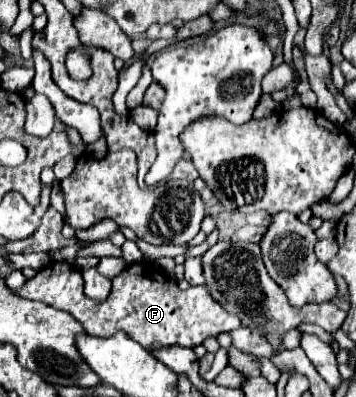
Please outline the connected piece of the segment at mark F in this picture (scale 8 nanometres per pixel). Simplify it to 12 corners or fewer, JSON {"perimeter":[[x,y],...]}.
{"perimeter":[[152,262],[126,266],[104,302],[74,264],[16,294],[70,312],[90,336],[194,348],[240,318],[206,286],[180,290]]}

